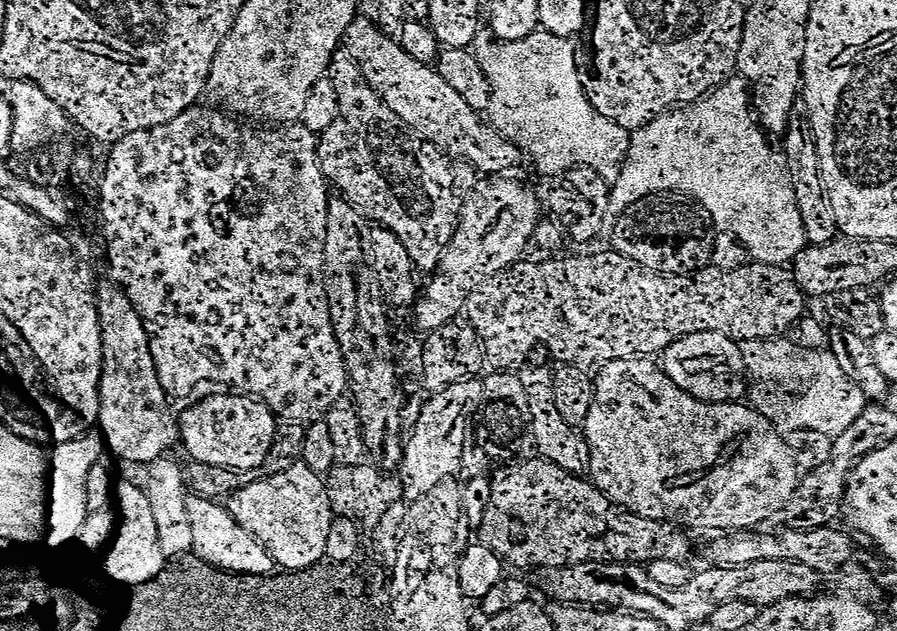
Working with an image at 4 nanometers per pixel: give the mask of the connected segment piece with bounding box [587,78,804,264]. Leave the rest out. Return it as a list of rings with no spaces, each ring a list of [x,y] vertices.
[[[740,78],[725,80],[720,87],[693,104],[659,113],[645,128],[635,129],[631,133],[622,182],[619,189],[611,193],[608,212],[604,215],[602,226],[598,226],[598,234],[590,238],[587,251],[609,251],[616,239],[616,228],[630,209],[645,203],[649,198],[667,194],[669,197],[685,196],[687,200],[698,201],[712,215],[719,235],[729,236],[744,251],[745,257],[765,260],[768,264],[788,262],[796,251],[801,251],[803,232],[788,192],[779,192],[760,169],[760,164],[772,164],[778,160],[777,153],[776,156],[772,153],[767,139],[769,137],[762,131],[754,115],[749,85]]]

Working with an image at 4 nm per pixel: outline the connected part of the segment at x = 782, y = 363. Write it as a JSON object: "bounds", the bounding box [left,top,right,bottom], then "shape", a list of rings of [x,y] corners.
{"bounds":[738,344,865,437],"shape":[[[742,344],[738,347],[738,358],[744,367],[744,395],[742,407],[766,421],[775,432],[787,434],[794,430],[822,430],[830,437],[839,436],[862,410],[865,396],[857,382],[851,379],[841,363],[833,355],[808,354],[795,344]]]}

